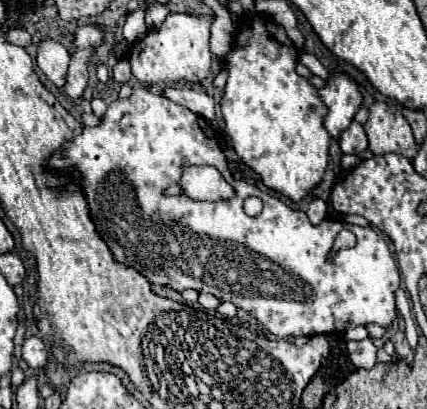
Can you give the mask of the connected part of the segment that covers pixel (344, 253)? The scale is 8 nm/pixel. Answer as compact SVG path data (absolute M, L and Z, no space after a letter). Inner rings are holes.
M143 85L135 87L129 99L117 99L111 103L101 125L85 127L81 135L65 145L65 155L55 153L49 159L49 165L55 169L67 169L73 165L81 171L91 219L115 259L137 269L155 285L169 283L175 291L195 289L211 293L221 301L231 301L251 313L277 337L345 333L347 329L367 323L389 327L397 319L395 291L401 285L401 277L387 241L375 229L329 219L315 227L309 223L305 213L291 209L277 197L271 197L245 181L235 181L209 123L203 119L203 125L199 125L195 113L179 103L167 101L163 95L151 93ZM189 165L213 165L221 169L225 181L235 189L235 197L209 203L181 195L177 181L183 168ZM251 195L263 201L263 211L257 217L249 217L243 211L243 201ZM341 229L353 231L357 245L353 249L339 249L335 259L329 261L327 257Z

